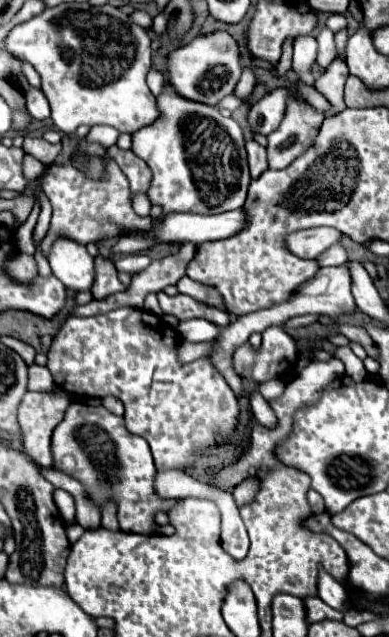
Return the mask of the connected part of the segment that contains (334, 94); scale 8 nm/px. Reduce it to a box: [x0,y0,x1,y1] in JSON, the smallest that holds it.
[314,55,348,113]

